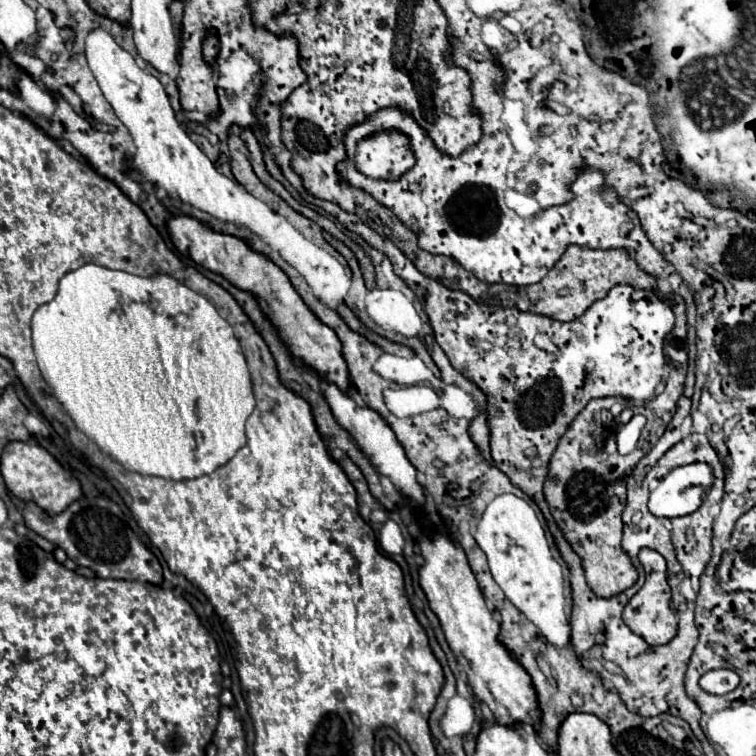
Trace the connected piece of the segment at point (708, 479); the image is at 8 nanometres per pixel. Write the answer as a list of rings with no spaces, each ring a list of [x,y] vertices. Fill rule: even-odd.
[[[689,463],[675,467],[667,477],[661,479],[659,487],[651,491],[649,497],[649,511],[655,517],[685,517],[695,513],[703,503],[703,493],[713,485],[713,469],[707,463]]]

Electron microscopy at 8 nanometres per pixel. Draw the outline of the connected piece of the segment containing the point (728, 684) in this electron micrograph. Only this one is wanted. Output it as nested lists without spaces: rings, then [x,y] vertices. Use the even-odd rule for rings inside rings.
[[[713,669],[713,671],[707,671],[699,685],[707,691],[707,693],[713,693],[713,695],[725,695],[729,691],[733,691],[737,685],[739,685],[739,675],[731,669]]]

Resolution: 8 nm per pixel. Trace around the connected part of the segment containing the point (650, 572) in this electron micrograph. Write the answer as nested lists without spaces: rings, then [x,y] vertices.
[[[643,549],[643,553],[639,553],[639,561],[645,569],[645,585],[629,599],[629,603],[625,605],[623,611],[623,621],[627,623],[627,627],[641,635],[649,645],[663,645],[669,643],[675,633],[677,633],[677,615],[671,609],[671,587],[667,583],[667,565],[663,555],[659,555],[653,549]]]

